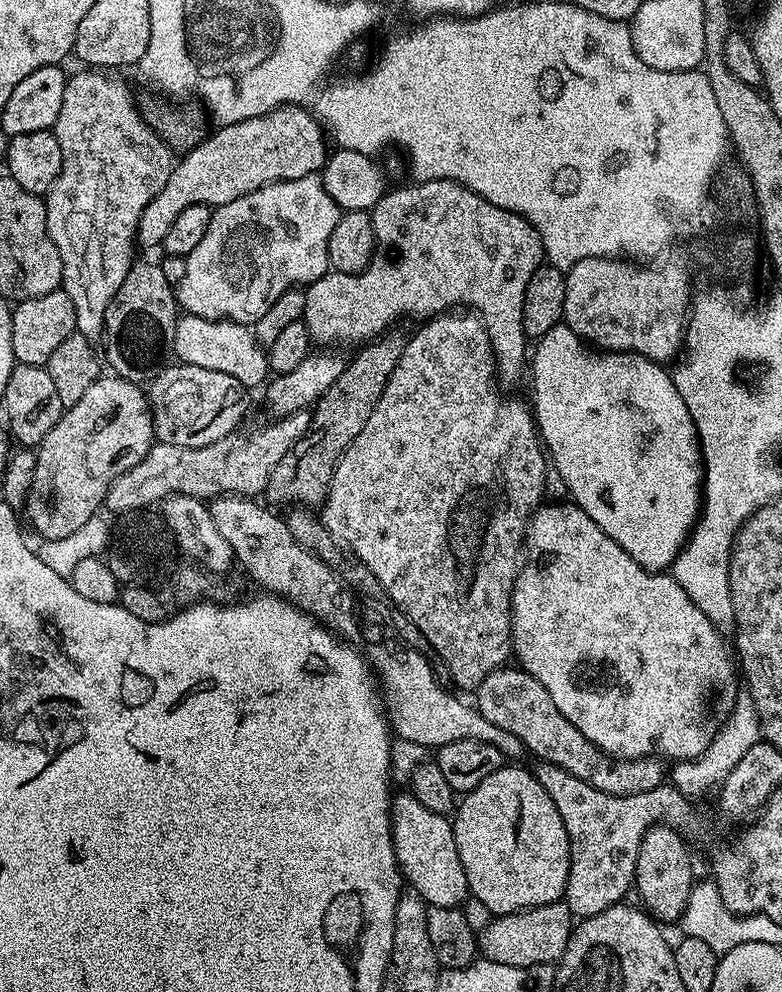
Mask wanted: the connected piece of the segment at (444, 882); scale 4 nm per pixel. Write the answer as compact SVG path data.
M397 795L392 802L392 845L401 877L411 891L423 898L425 904L433 908L460 908L469 899L466 870L462 870L462 858L458 858L458 846L454 842L454 830L449 817L434 814L434 810L422 806L414 795Z

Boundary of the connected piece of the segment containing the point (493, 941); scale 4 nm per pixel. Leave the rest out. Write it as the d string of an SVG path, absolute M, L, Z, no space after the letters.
M563 902L527 908L525 912L497 916L490 921L478 933L478 952L483 959L502 966L532 968L535 964L555 965L566 950L573 927L573 914Z

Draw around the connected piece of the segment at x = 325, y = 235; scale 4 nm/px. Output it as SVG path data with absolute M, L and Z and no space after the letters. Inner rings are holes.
M316 174L278 180L250 194L242 194L242 198L234 198L234 202L226 202L213 211L202 242L184 257L186 274L174 288L177 305L189 316L254 325L284 291L293 286L310 285L327 274L330 234L334 234L334 226L338 226L341 215L341 208Z

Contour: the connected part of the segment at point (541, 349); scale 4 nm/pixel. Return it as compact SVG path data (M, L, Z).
M561 322L554 326L545 336L535 341L534 351L530 356L530 376L532 372L532 400L536 427L540 433L541 441L550 457L551 467L562 474L562 482L566 482L568 496L582 509L634 562L638 562L647 572L663 573L671 569L673 562L684 548L685 542L692 535L692 528L696 525L696 518L702 507L702 485L704 482L704 470L700 454L700 439L696 436L696 427L690 418L690 410L686 402L682 402L682 394L672 381L672 372L663 363L651 360L645 356L639 356L636 352L609 352L597 350L581 340L574 330L570 330L567 324Z

